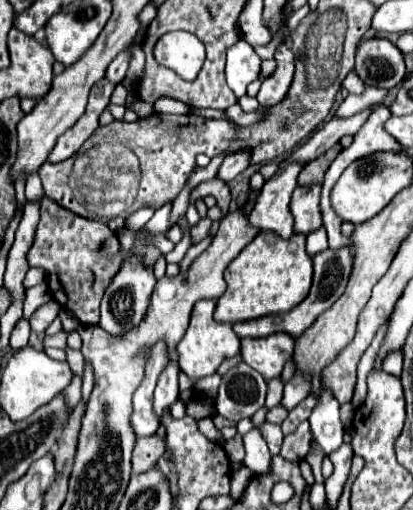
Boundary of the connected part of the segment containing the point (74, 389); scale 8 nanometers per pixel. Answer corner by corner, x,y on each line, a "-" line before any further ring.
73,375
69,387
65,389
65,401
67,401
69,409
73,409
75,403
81,399
81,381
83,381
83,379
81,379
79,375

